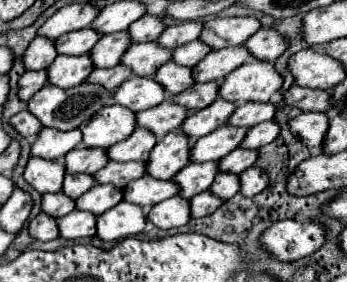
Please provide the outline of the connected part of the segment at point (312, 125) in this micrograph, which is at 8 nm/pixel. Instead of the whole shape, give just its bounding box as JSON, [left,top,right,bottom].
[289,113,329,147]

